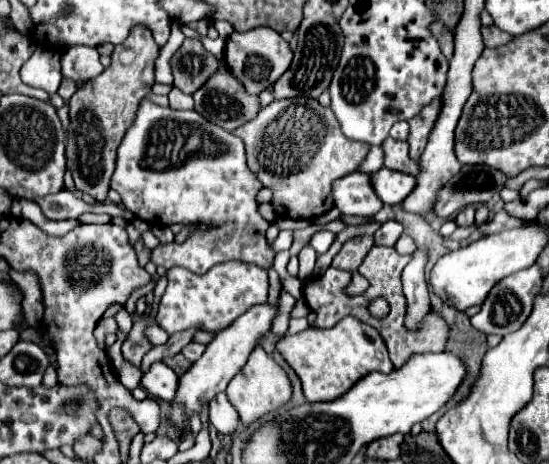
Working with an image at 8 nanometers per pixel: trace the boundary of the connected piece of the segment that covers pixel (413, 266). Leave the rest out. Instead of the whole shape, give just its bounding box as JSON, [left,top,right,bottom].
[403,248,431,330]

